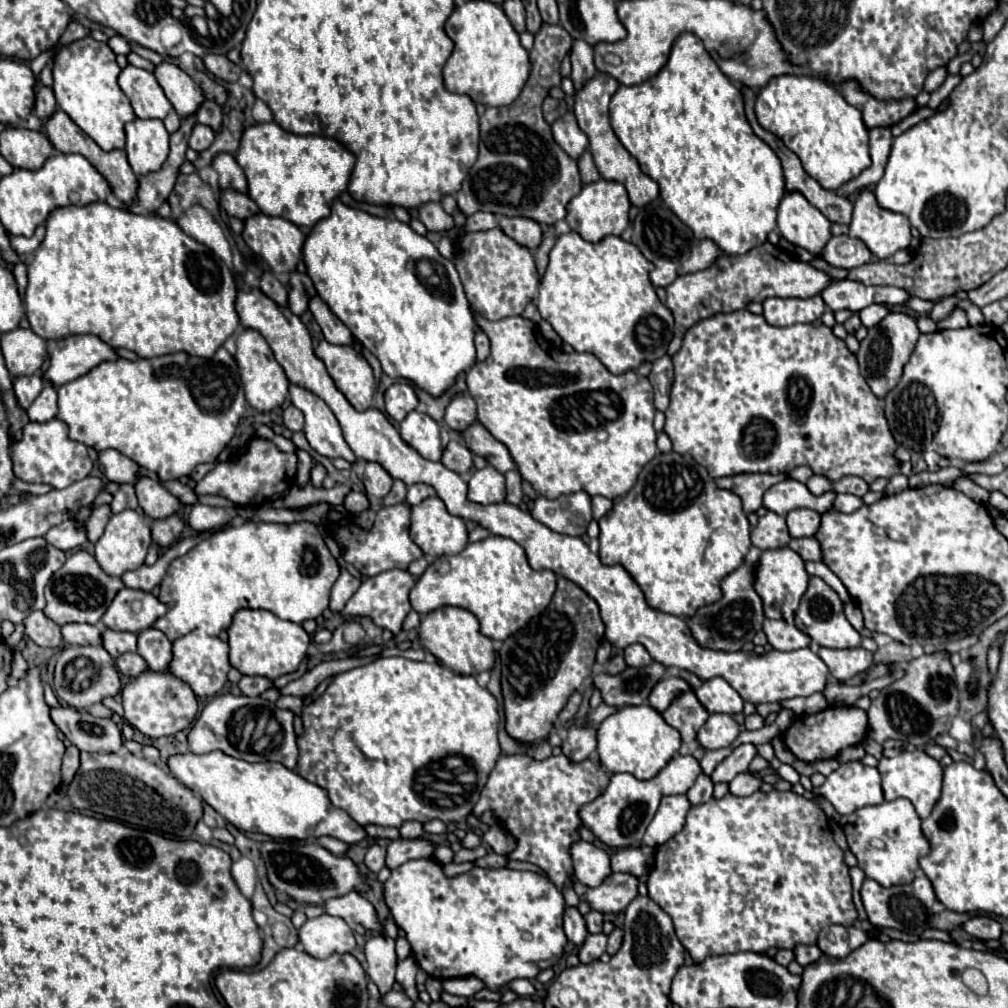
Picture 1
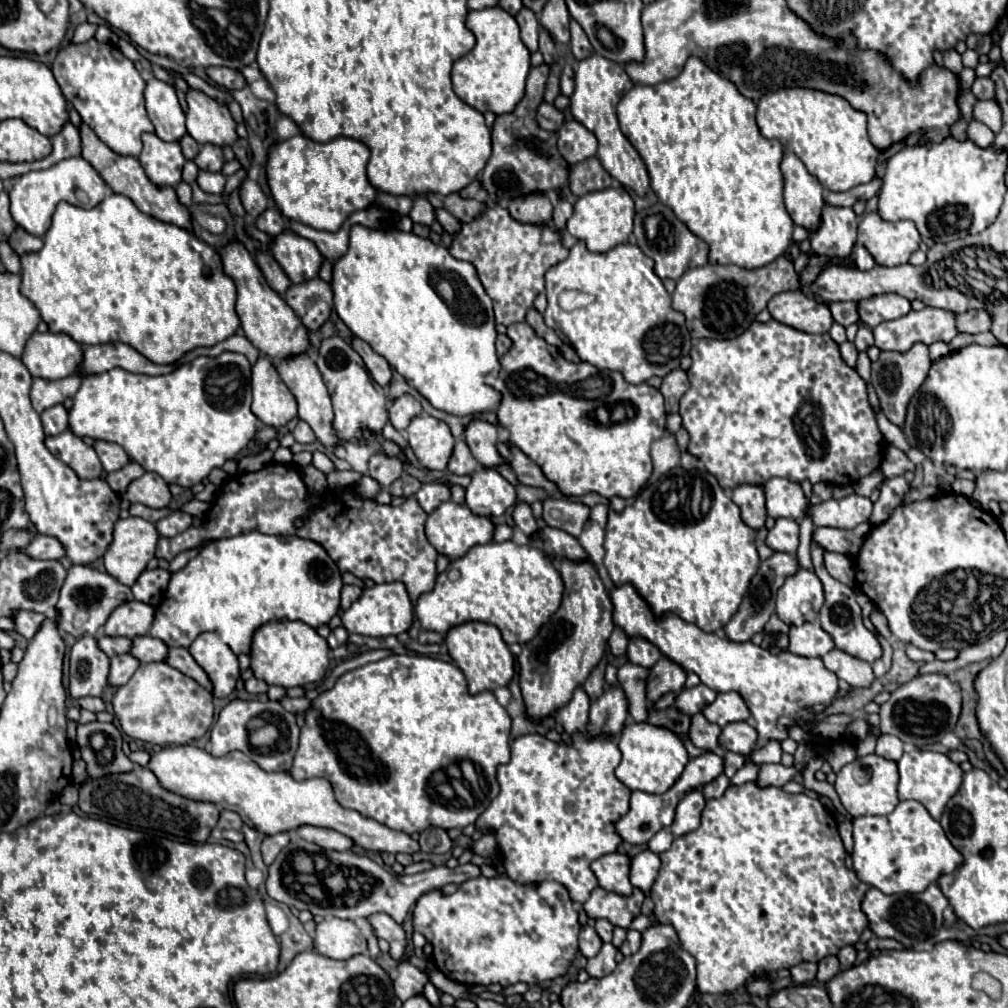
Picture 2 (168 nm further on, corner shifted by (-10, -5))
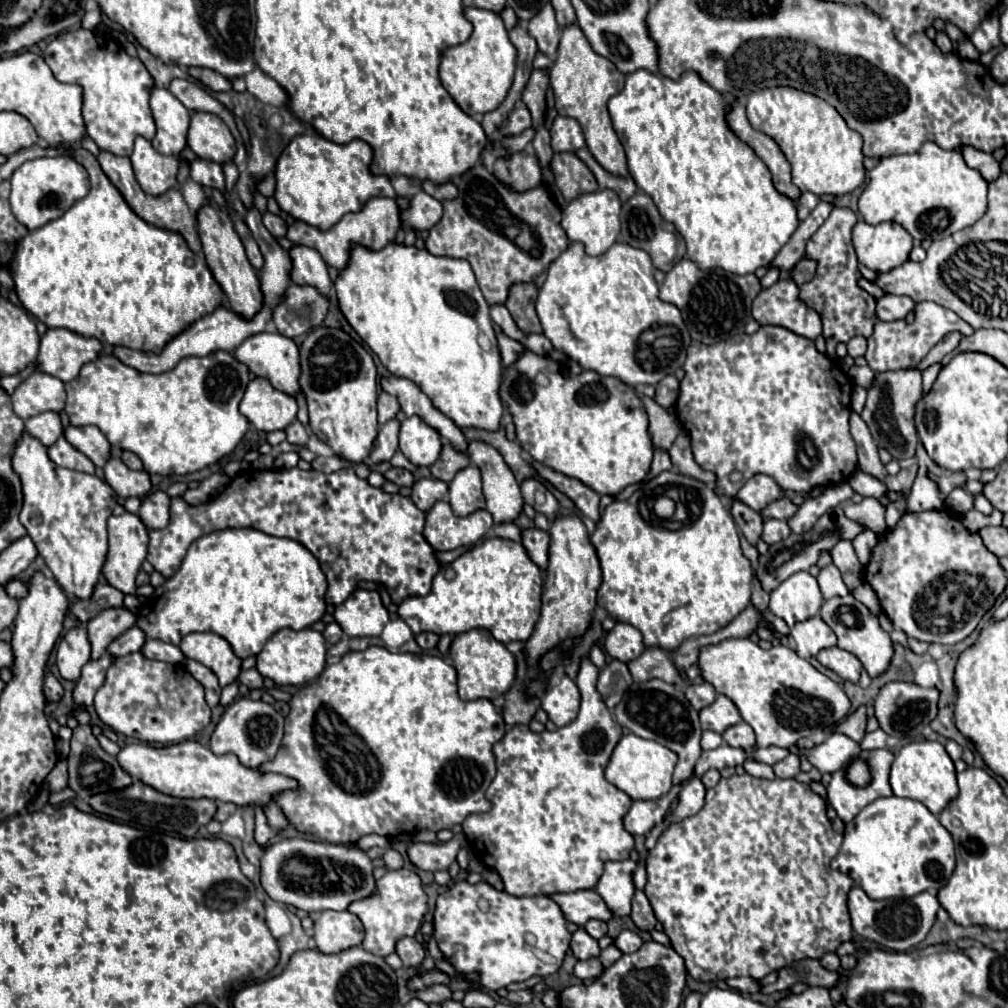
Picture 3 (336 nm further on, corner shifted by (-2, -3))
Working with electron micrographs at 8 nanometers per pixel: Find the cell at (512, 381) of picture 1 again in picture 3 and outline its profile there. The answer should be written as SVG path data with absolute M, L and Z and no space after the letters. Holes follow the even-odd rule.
M525 351L513 367L505 369L499 395L513 415L517 439L523 451L529 453L535 461L559 473L565 473L567 477L583 481L599 495L617 495L627 485L643 481L647 477L653 459L653 443L649 435L647 411L639 401L639 397L633 393L633 389L629 385L623 385L619 379L599 377L595 371L571 375L567 369L559 367L549 357ZM539 373L543 373L549 379L547 387L541 387L533 381Z

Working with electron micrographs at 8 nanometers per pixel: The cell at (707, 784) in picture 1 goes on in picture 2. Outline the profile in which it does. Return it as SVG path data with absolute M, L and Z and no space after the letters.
M721 773L717 779L713 779L711 783L707 783L703 787L703 797L705 799L719 799L727 787L729 787L729 777L725 773Z

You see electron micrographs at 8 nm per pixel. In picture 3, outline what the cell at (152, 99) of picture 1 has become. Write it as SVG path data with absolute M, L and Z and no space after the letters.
M157 87L151 91L151 111L157 125L153 147L163 155L181 155L187 147L191 111L171 91Z

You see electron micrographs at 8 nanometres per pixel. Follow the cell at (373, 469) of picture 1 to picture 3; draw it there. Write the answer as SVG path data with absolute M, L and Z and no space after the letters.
M393 417L391 421L387 421L379 429L379 435L377 435L375 443L373 443L373 449L371 449L369 459L373 463L389 461L393 457L393 453L397 451L397 435L399 435L399 419Z

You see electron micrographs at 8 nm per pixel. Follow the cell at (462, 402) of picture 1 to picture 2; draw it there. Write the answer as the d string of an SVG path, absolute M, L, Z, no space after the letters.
M473 419L465 427L465 441L475 455L475 459L483 467L493 467L497 463L503 463L503 459L497 453L497 427L493 423L487 423L483 419Z

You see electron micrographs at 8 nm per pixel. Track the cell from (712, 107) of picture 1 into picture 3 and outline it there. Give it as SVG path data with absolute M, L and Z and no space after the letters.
M645 69L629 73L623 91L609 99L609 113L611 113L611 119L613 119L613 127L615 127L615 131L619 135L619 141L623 143L623 149L625 149L625 155L627 155L629 175L633 177L633 181L637 183L637 187L641 191L645 191L653 199L653 203L657 205L661 217L677 227L677 231L681 233L681 237L687 243L687 259L695 261L699 269L715 269L715 267L719 267L719 269L725 269L729 273L735 273L735 275L753 273L757 267L769 265L773 261L773 257L779 253L779 249L795 233L795 229L799 225L795 201L775 189L775 185L771 181L771 171L767 169L767 165L755 155L755 151L749 145L745 145L743 141L739 141L739 137L729 129L729 125L725 121L725 113L727 113L727 101L725 101L725 97L719 91L715 91L713 87L709 87L705 81L701 81L701 77L697 73L687 71L677 81L673 81L673 79L665 77L665 75L649 73Z

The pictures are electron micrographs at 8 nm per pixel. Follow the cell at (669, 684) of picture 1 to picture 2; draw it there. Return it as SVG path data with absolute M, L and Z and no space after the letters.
M697 685L691 689L683 689L677 697L675 697L675 709L683 711L685 715L695 715L701 713L703 707L707 707L713 699L715 699L715 691L705 687L705 685Z

